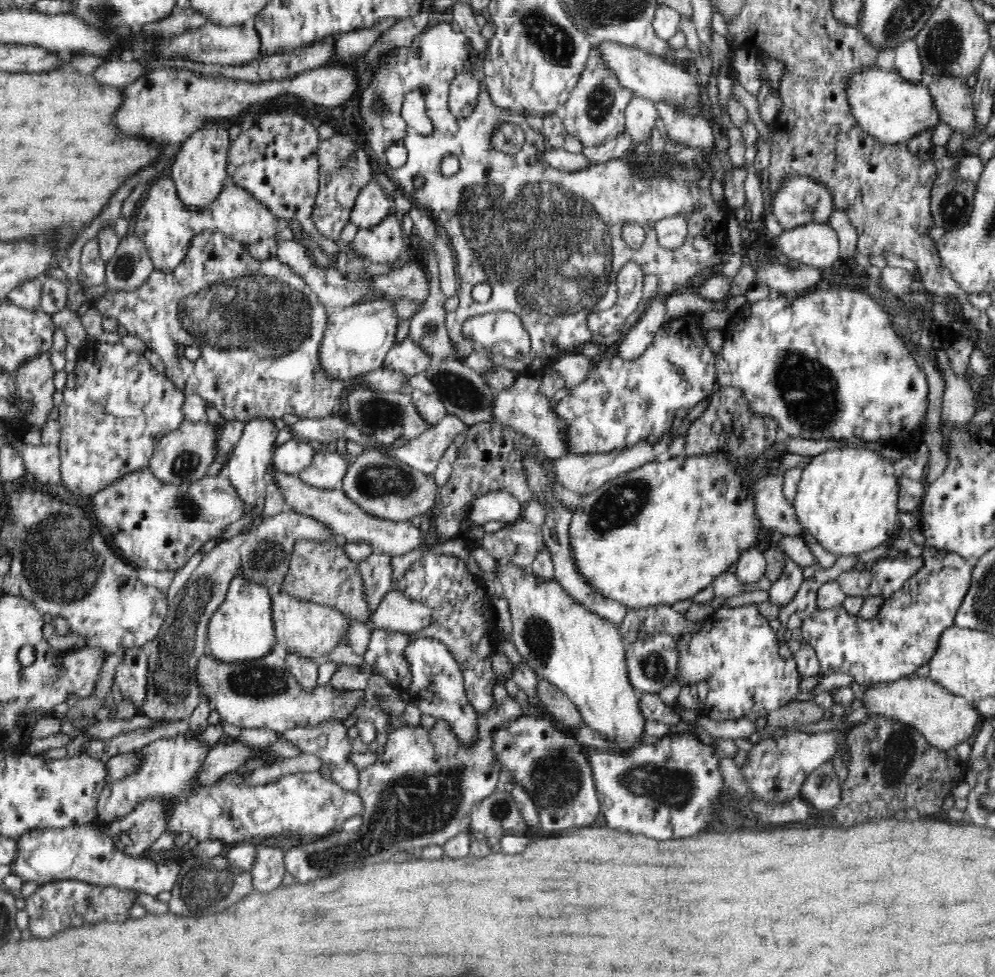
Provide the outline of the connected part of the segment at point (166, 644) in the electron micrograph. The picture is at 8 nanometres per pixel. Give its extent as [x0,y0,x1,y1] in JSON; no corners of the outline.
[142,508,339,722]

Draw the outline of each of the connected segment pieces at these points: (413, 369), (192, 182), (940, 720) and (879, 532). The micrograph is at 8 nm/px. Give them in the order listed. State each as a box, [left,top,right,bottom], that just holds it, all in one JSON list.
[[382,334,432,377],[170,119,230,212],[862,673,979,749],[792,448,898,558]]

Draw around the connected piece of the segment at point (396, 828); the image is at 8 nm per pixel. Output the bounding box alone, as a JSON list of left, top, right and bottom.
[283,684,522,884]

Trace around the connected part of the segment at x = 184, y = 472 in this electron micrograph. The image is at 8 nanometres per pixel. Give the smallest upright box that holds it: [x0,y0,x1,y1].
[148,419,215,485]

